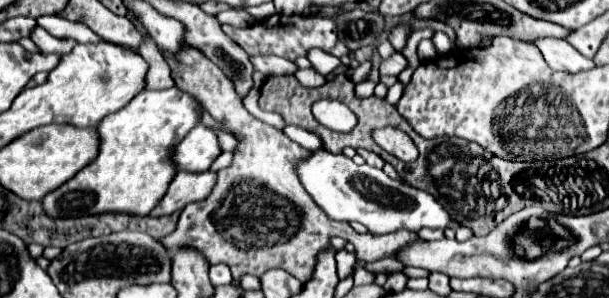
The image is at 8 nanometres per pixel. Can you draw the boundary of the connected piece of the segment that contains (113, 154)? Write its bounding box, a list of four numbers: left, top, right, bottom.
[43,88,203,218]

